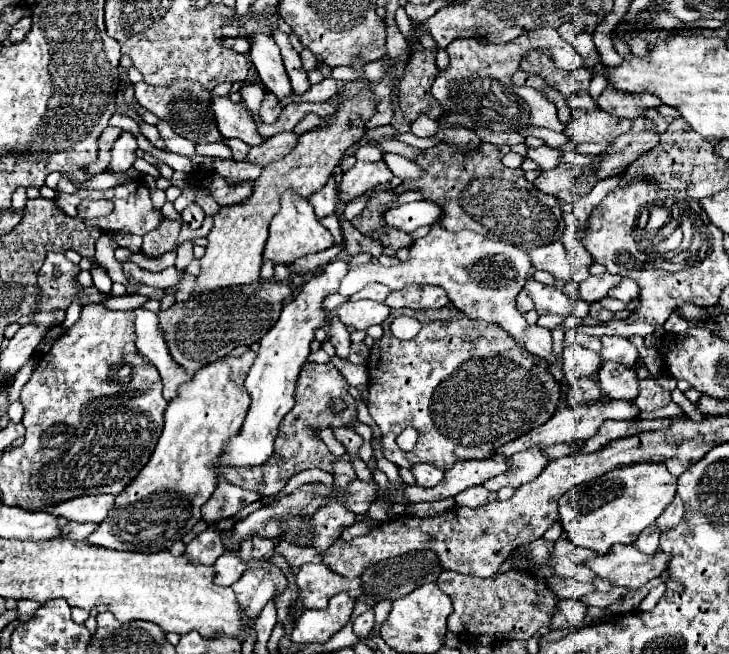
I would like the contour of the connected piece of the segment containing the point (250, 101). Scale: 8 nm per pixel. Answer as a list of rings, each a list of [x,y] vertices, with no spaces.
[[[245,82],[241,88],[239,88],[239,94],[243,98],[243,104],[253,112],[257,114],[259,112],[259,106],[261,106],[261,100],[265,96],[265,90],[259,86],[259,84],[251,84],[251,82]]]

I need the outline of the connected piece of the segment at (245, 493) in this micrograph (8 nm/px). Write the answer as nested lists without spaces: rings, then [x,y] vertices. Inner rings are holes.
[[[219,482],[213,496],[207,500],[207,504],[203,504],[201,510],[201,518],[207,522],[207,528],[215,528],[217,522],[235,516],[241,508],[245,508],[251,502],[261,500],[263,494],[261,492],[251,492],[239,486],[233,486],[229,482]]]

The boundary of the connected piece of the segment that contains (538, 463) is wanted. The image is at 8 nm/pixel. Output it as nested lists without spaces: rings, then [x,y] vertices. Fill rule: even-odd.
[[[529,448],[527,452],[519,452],[519,454],[511,456],[509,462],[511,462],[511,470],[507,470],[507,472],[503,472],[503,476],[495,476],[483,484],[487,490],[497,492],[505,486],[519,488],[527,482],[533,482],[543,472],[543,468],[549,464],[549,460],[541,452],[541,448]]]

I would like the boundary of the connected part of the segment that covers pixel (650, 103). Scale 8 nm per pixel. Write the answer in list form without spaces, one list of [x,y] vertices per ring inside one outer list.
[[[607,86],[601,96],[595,100],[597,106],[613,116],[625,116],[625,118],[637,118],[643,116],[645,108],[655,108],[661,104],[659,98],[643,92],[643,96],[631,96],[625,92],[615,92],[615,88]]]

